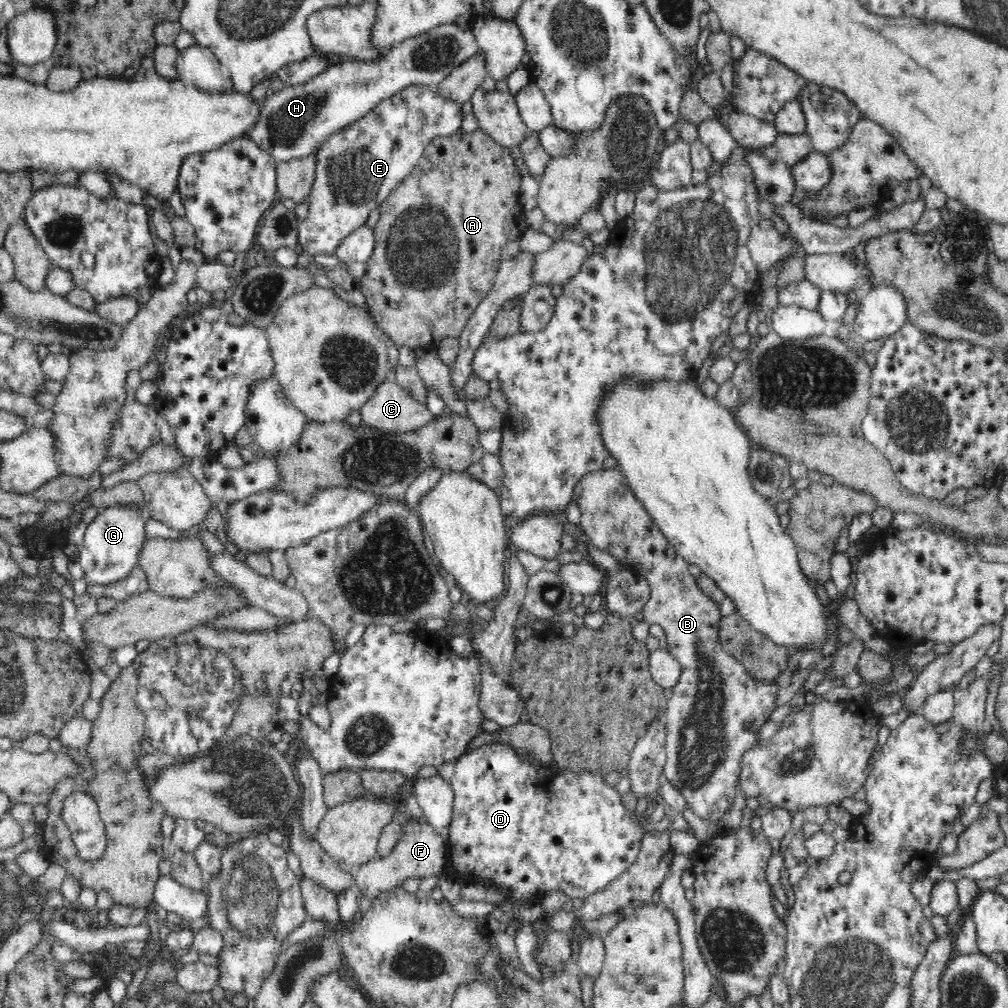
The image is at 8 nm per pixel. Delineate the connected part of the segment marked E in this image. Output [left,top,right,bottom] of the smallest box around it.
[298,85,463,255]

